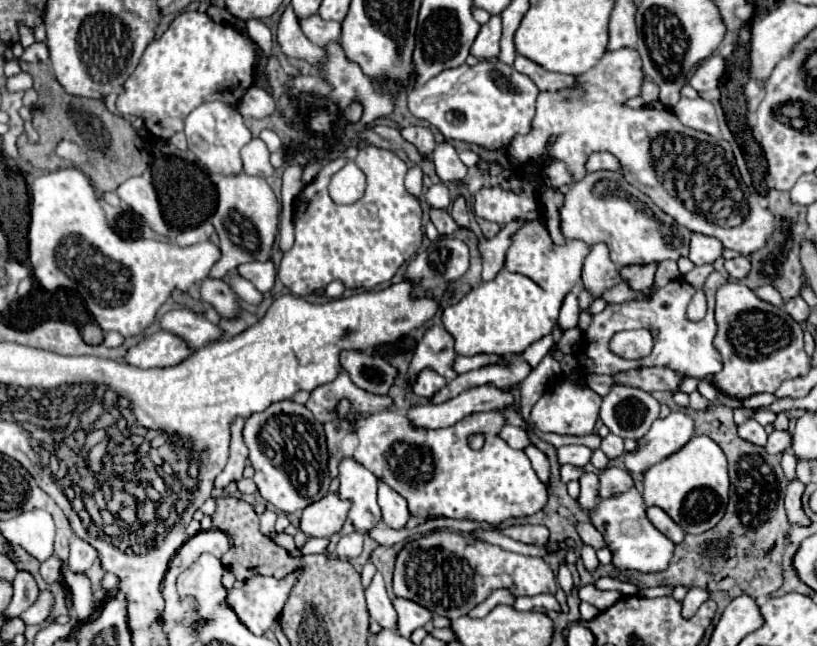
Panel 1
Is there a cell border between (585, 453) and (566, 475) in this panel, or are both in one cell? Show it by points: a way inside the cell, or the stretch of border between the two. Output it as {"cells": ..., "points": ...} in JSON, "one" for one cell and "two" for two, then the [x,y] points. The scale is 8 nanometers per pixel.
{"cells":"two","points":[[562,466],[566,464],[571,464],[576,465],[577,467],[585,468]]}

